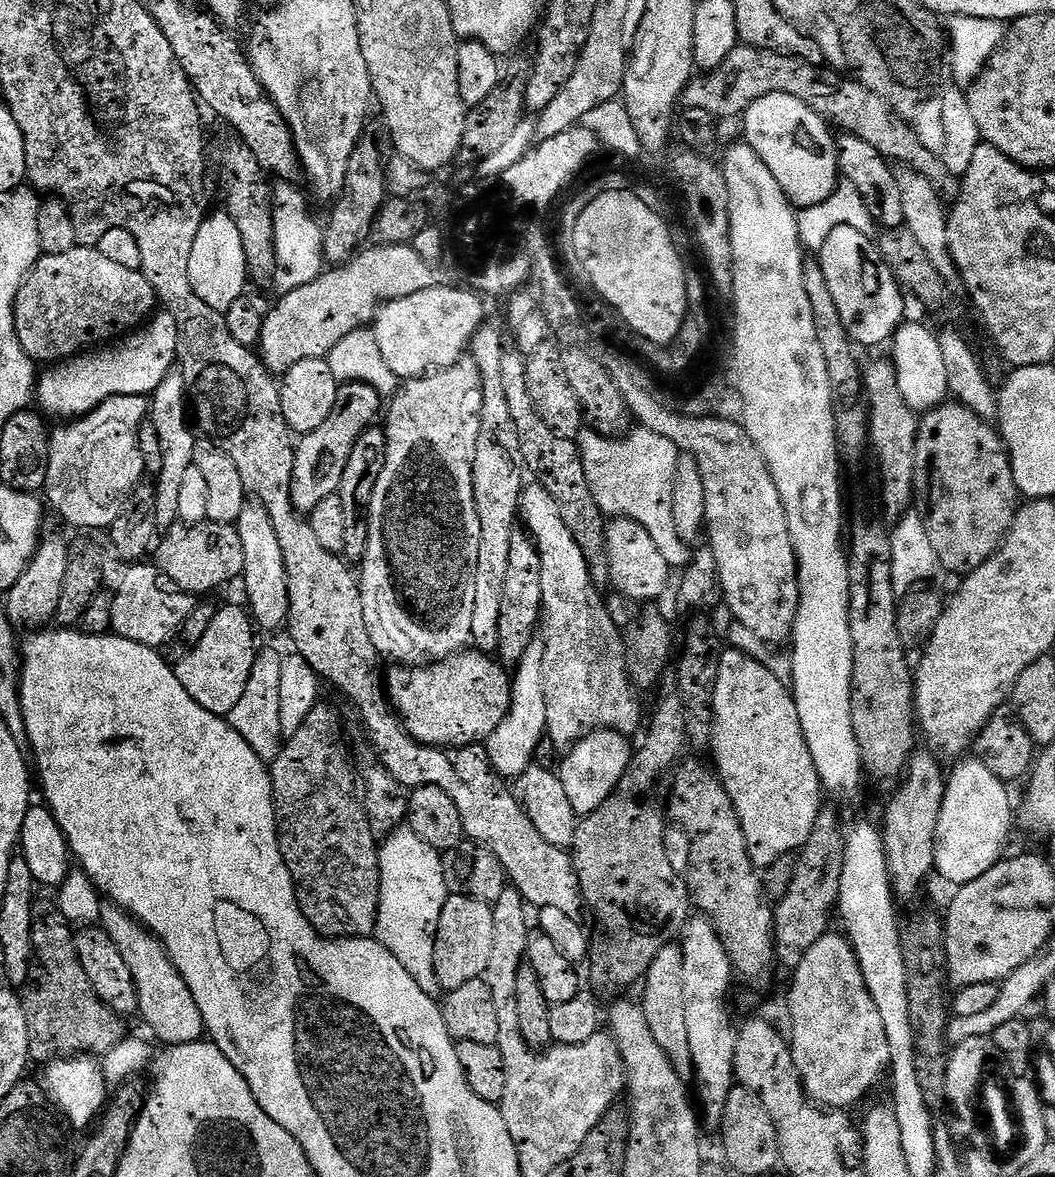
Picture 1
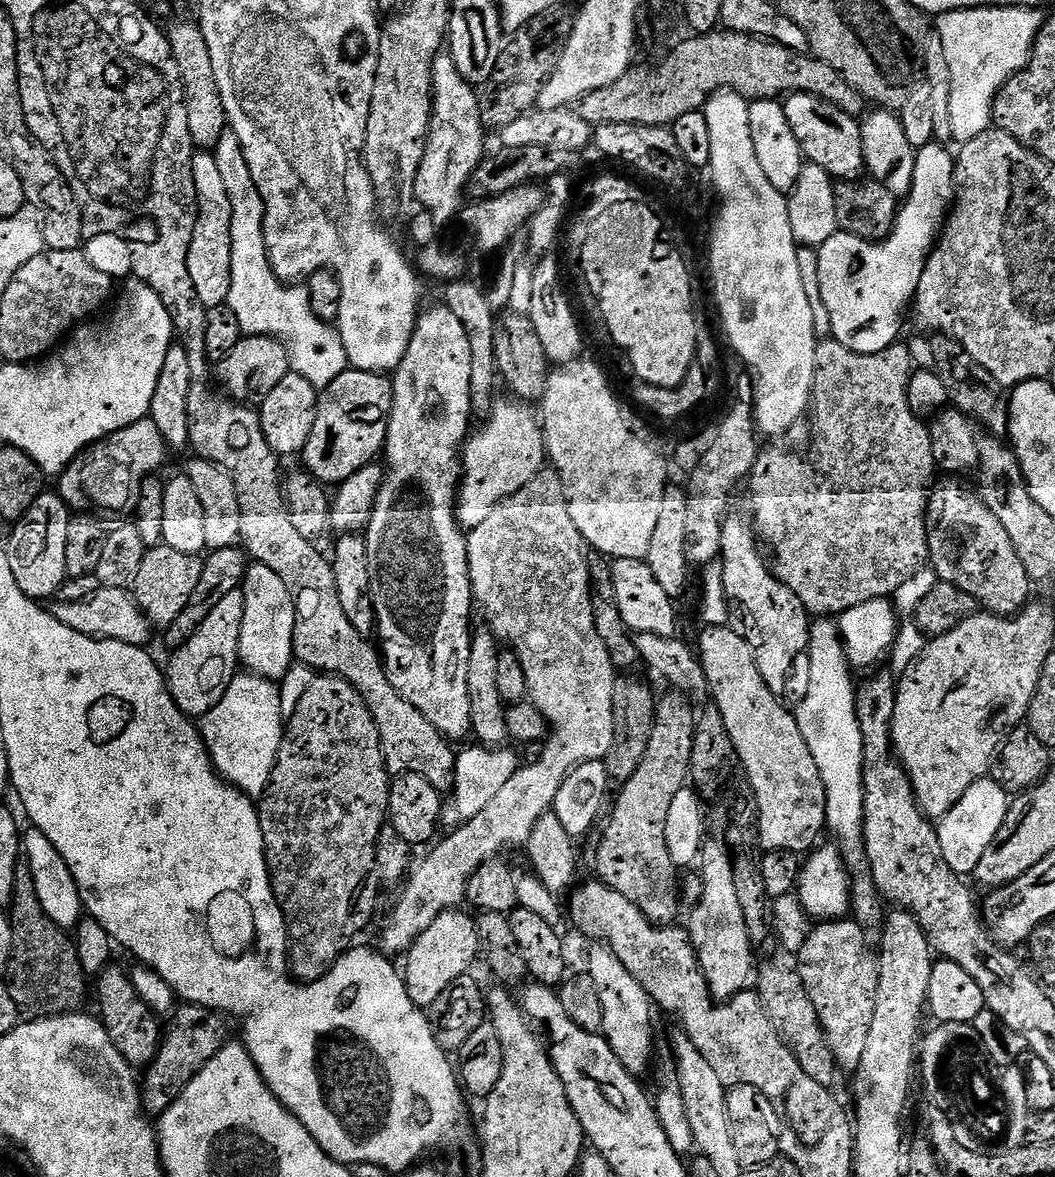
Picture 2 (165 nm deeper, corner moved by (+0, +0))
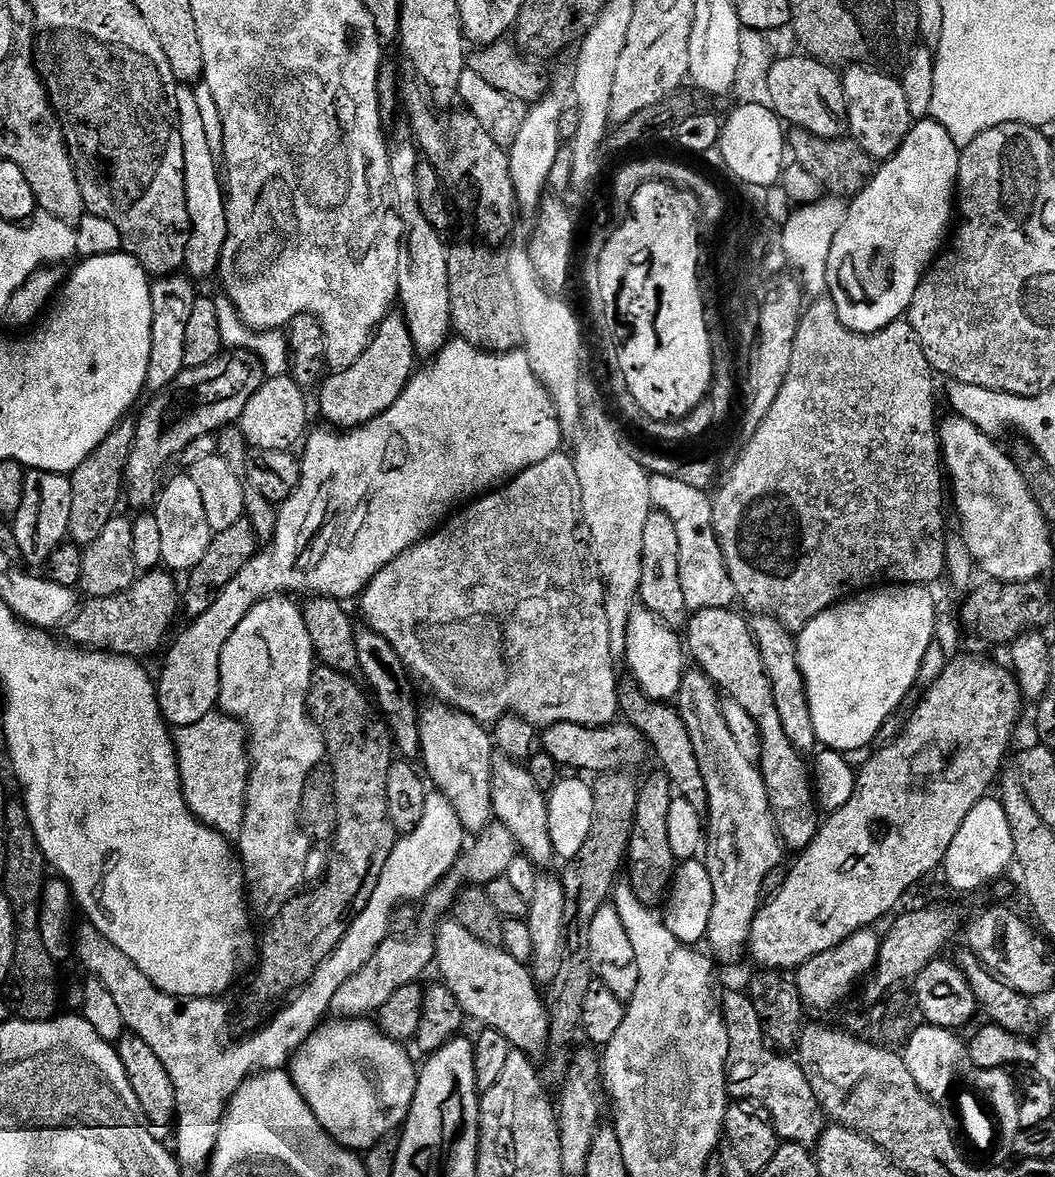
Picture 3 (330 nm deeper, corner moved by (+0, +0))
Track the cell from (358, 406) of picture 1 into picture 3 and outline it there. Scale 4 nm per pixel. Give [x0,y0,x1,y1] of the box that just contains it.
[319,314,417,429]

